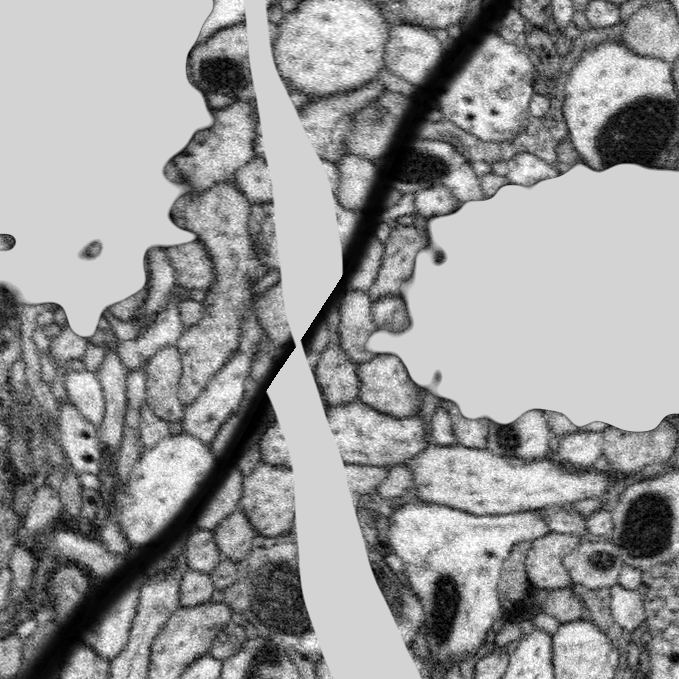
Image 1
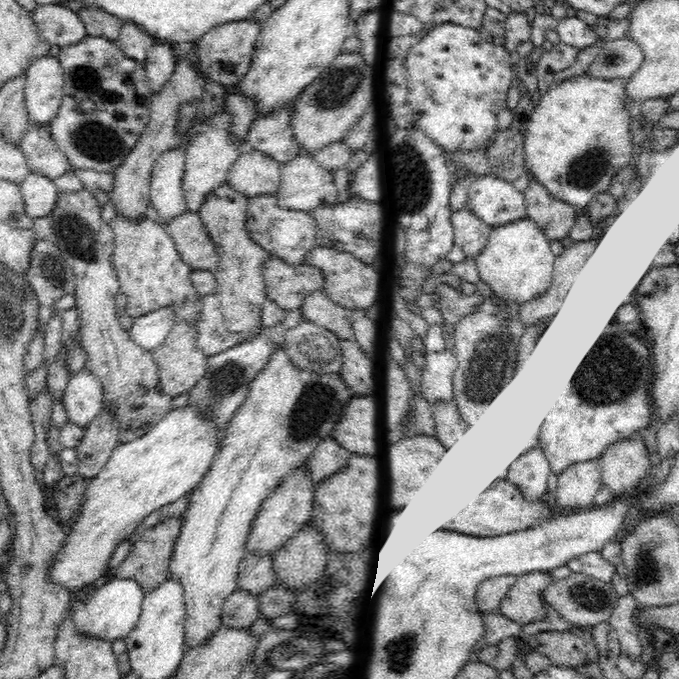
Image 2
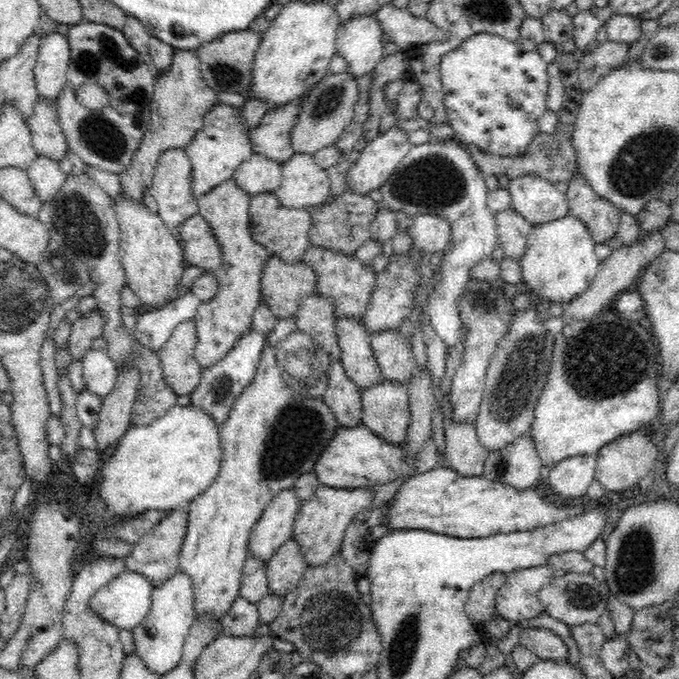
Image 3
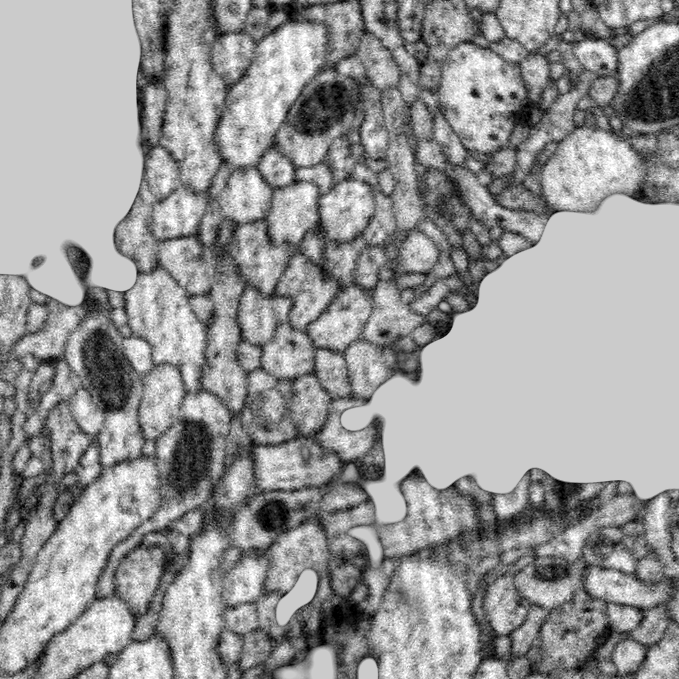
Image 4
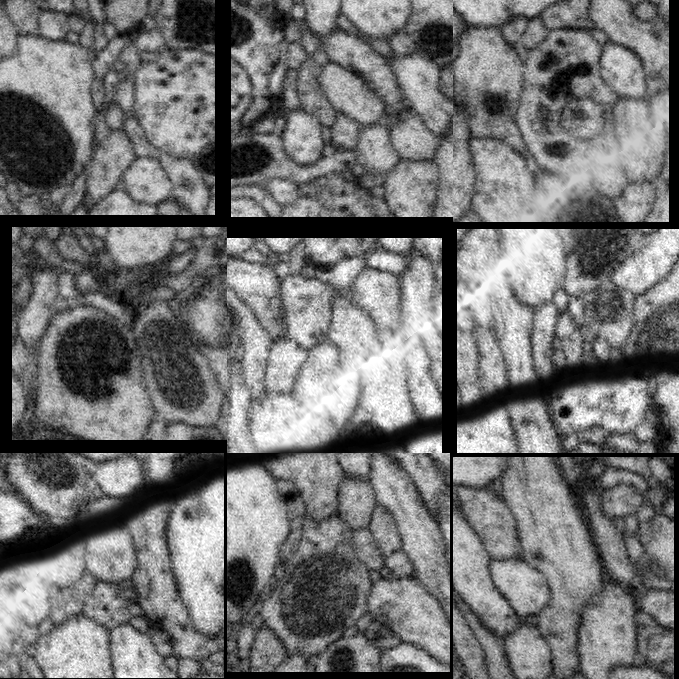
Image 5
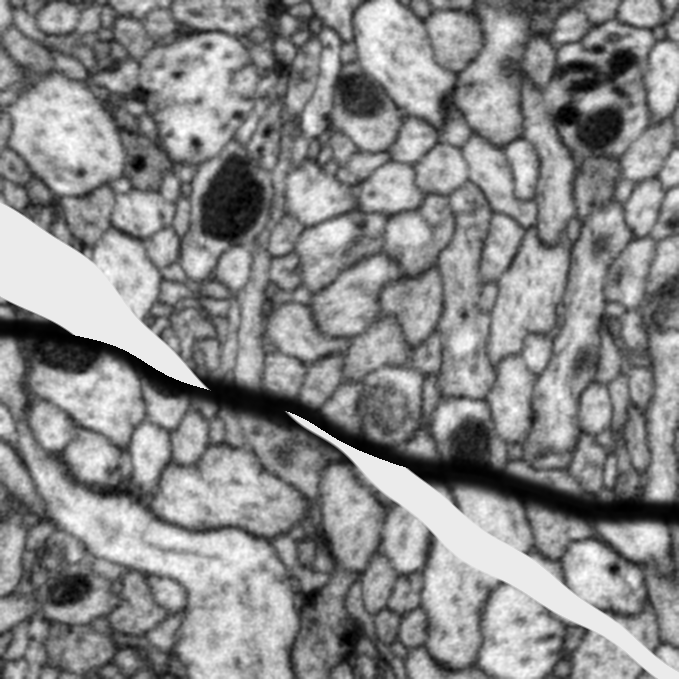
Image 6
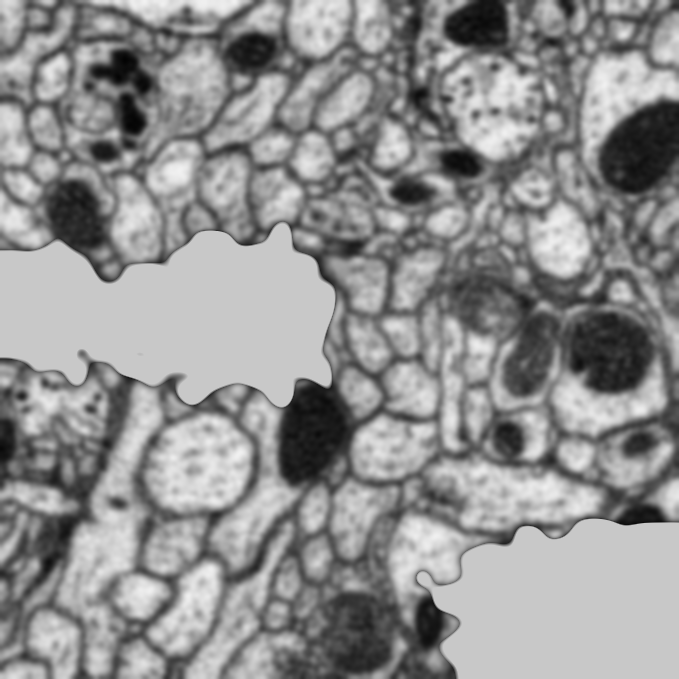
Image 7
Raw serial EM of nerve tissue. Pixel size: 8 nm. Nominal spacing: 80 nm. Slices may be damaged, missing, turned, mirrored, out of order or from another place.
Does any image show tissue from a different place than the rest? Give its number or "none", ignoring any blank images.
none

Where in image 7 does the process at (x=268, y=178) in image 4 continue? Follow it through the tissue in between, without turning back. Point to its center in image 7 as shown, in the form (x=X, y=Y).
(x=319, y=79)

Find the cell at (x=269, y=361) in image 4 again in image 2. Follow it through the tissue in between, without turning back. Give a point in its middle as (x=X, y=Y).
(x=321, y=311)

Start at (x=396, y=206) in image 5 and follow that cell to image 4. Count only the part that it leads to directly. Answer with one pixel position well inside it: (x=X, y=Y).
(x=263, y=263)

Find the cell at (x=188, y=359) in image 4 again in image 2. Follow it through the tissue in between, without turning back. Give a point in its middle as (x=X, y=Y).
(x=151, y=271)

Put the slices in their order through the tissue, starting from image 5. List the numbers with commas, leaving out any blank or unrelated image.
5, 7, 1, 3, 2, 6, 4

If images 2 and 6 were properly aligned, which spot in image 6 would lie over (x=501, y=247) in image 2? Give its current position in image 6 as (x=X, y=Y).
(x=135, y=255)

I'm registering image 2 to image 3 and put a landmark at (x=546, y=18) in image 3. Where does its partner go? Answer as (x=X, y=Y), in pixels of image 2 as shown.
(x=509, y=12)

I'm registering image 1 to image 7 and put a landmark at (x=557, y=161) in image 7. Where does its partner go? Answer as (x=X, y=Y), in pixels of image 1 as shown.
(x=553, y=141)

